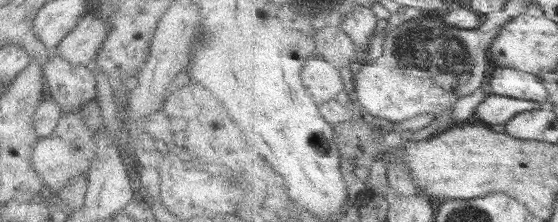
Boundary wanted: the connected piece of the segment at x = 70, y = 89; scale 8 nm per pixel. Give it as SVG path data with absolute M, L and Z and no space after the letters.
M51 51L49 62L43 68L47 95L54 98L64 112L78 111L97 97L97 82L90 67L73 66L61 54Z

